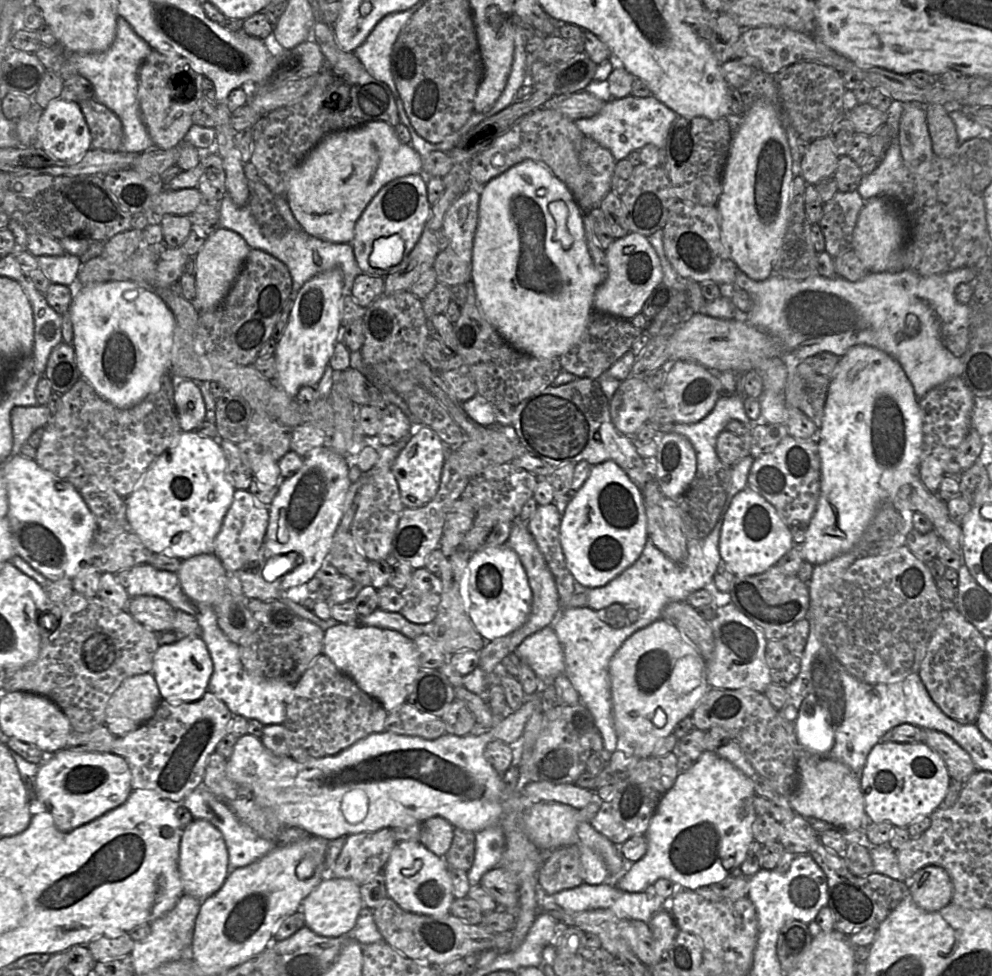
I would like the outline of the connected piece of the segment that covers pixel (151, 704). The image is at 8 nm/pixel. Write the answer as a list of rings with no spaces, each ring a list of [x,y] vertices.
[[[151,673],[135,675],[125,679],[108,701],[105,712],[105,726],[115,737],[122,737],[149,721],[162,697]]]

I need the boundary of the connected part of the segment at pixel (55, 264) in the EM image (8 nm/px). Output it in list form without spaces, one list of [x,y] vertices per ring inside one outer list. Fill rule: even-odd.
[[[64,253],[61,256],[34,257],[37,258],[39,269],[45,273],[53,284],[75,288],[80,269],[80,258],[78,256]]]

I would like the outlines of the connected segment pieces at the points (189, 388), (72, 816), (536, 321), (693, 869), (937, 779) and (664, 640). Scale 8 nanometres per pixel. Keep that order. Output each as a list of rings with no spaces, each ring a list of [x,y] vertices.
[[[185,379],[176,384],[174,401],[182,431],[194,431],[205,420],[205,402],[199,386],[192,379]]]
[[[59,750],[39,765],[36,798],[52,814],[55,826],[69,832],[122,805],[133,791],[125,758],[114,754]]]
[[[532,160],[522,161],[479,187],[479,214],[472,245],[471,281],[474,284],[481,311],[502,338],[515,349],[537,358],[560,358],[583,334],[589,315],[596,310],[593,307],[593,301],[595,293],[601,285],[601,277],[593,264],[585,240],[584,213],[568,187],[550,170]]]
[[[704,751],[687,772],[678,775],[672,788],[660,799],[645,833],[648,842],[646,854],[640,860],[629,864],[622,877],[612,883],[626,892],[644,892],[649,886],[654,885],[654,883],[660,878],[668,879],[682,887],[683,890],[689,891],[694,891],[698,888],[724,881],[734,869],[740,867],[746,858],[750,845],[755,841],[752,832],[752,825],[758,816],[754,807],[755,795],[754,782],[751,778],[747,777],[728,760],[720,757],[716,752]]]
[[[884,740],[871,749],[859,777],[864,796],[864,809],[869,822],[887,821],[895,827],[908,827],[941,807],[952,780],[942,757],[926,743],[898,743]]]
[[[663,618],[637,630],[624,641],[610,661],[609,676],[618,748],[630,745],[633,753],[640,758],[652,757],[655,745],[671,735],[680,721],[691,716],[710,690],[707,682],[707,663],[681,632]]]

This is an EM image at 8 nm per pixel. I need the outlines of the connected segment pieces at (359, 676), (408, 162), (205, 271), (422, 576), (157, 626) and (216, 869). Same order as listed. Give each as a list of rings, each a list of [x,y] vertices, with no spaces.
[[[357,623],[341,624],[328,628],[324,632],[323,654],[343,673],[351,677],[361,690],[377,700],[387,712],[404,704],[421,670],[418,651],[413,640],[403,634],[378,627],[363,626]]]
[[[372,121],[357,128],[327,134],[292,171],[286,201],[308,234],[333,243],[351,243],[358,218],[380,189],[397,178],[421,173],[421,155],[410,144],[399,140],[393,126],[383,121]]]
[[[219,228],[207,236],[194,256],[196,296],[193,305],[198,311],[214,310],[221,305],[241,271],[250,249],[241,235],[225,228]]]
[[[426,568],[415,569],[406,587],[400,592],[403,606],[399,613],[415,624],[433,622],[442,596],[442,583],[438,574]]]
[[[130,598],[126,610],[137,622],[155,633],[173,631],[176,610],[162,598]]]
[[[194,819],[183,829],[178,871],[184,894],[201,901],[215,894],[224,884],[230,873],[228,850],[222,833],[209,821]]]

